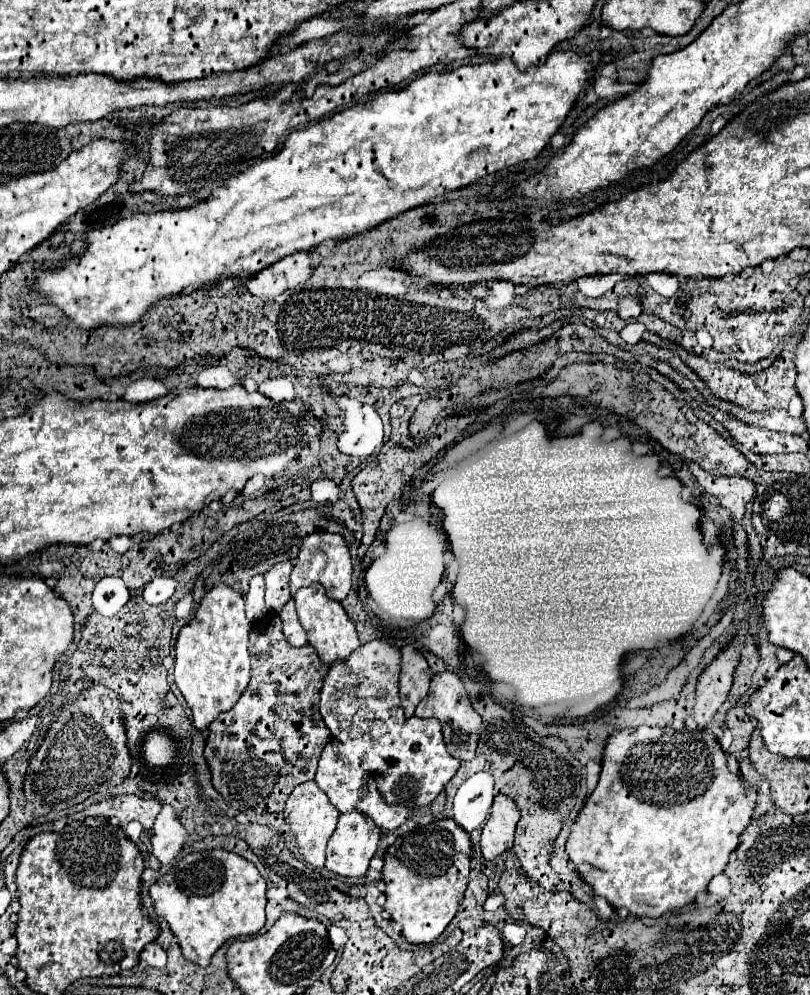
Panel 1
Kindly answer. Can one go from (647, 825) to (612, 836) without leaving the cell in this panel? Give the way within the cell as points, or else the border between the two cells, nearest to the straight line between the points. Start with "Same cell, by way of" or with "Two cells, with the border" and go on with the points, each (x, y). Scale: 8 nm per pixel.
Same cell, by way of (628, 825)

